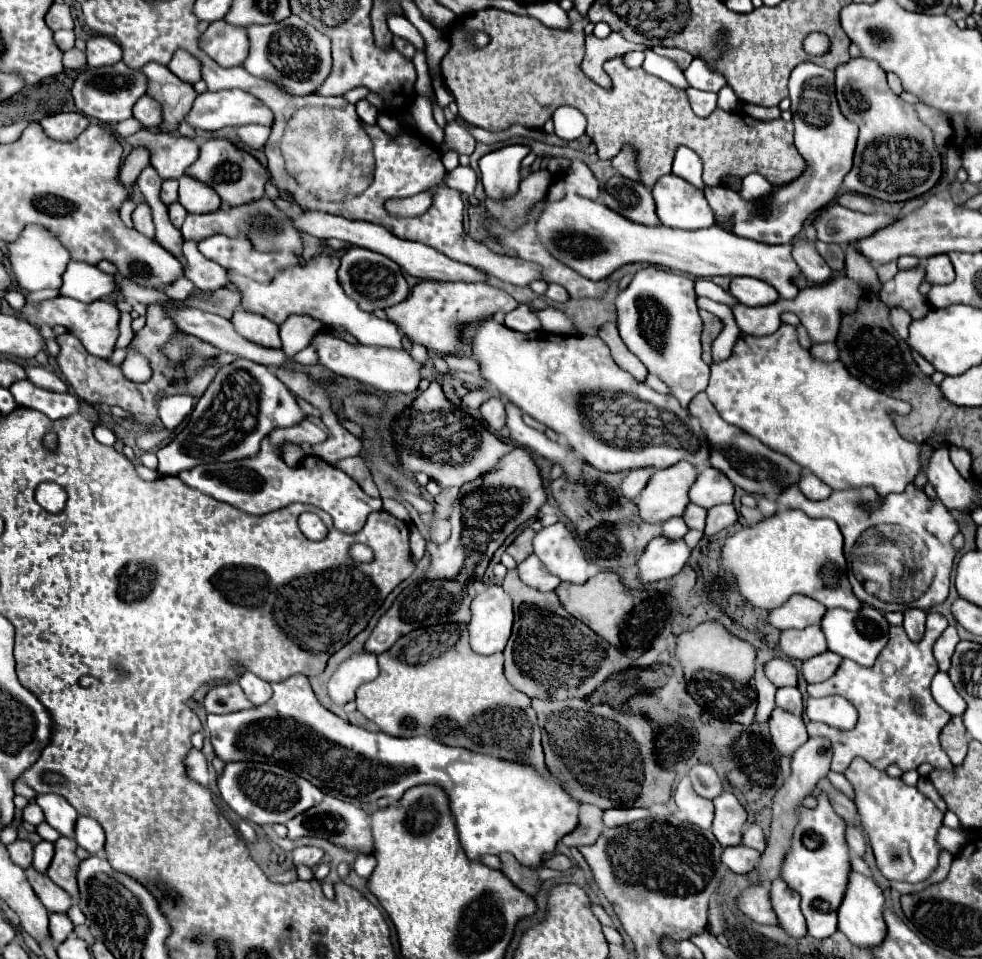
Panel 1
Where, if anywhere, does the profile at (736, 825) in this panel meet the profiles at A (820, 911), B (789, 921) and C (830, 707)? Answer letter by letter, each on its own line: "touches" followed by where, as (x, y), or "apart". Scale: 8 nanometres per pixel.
A: apart
B: apart
C: apart

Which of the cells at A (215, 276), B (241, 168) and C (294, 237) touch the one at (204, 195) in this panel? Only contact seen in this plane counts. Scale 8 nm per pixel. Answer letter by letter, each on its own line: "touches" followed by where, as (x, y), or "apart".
A: apart
B: touches (206, 185)
C: touches (203, 213)

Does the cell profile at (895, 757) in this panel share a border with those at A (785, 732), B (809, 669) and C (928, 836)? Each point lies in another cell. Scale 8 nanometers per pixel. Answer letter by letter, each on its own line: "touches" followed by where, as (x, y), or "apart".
A: touches (806, 728)
B: touches (830, 676)
C: touches (866, 761)

